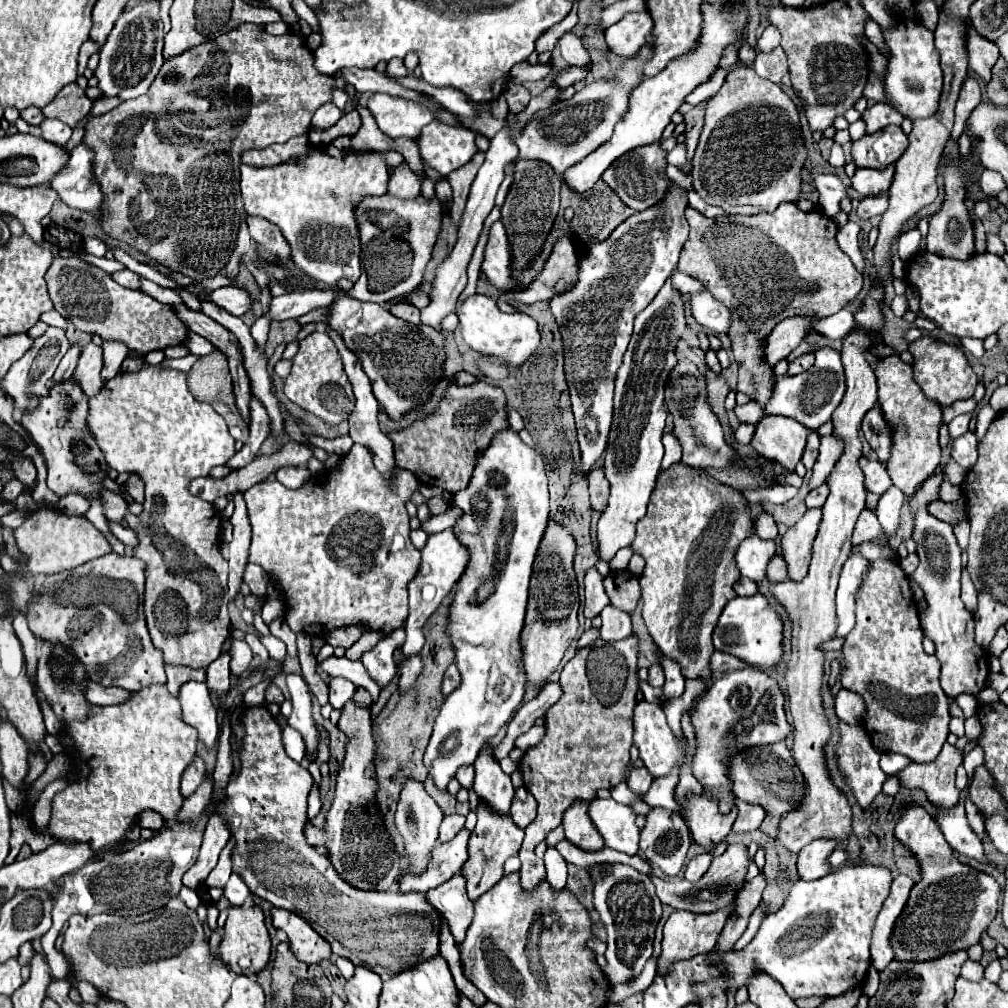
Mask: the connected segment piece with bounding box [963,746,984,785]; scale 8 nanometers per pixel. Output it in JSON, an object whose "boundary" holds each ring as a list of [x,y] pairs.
{"boundary":[[[976,746],[964,757],[963,767],[965,768],[969,781],[968,785],[971,784],[973,774],[977,766],[984,763],[984,752],[980,746]]]}

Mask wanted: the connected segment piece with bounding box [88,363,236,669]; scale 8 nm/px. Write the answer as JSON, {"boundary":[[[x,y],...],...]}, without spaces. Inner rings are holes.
{"boundary":[[[144,363],[138,371],[130,373],[130,371],[120,371],[114,379],[106,381],[104,387],[100,389],[100,393],[90,401],[90,413],[88,413],[88,427],[92,431],[92,435],[98,439],[98,445],[100,449],[104,451],[104,457],[106,457],[106,463],[116,469],[118,473],[124,473],[124,471],[130,471],[130,473],[138,473],[142,477],[142,481],[146,483],[146,501],[144,501],[144,513],[140,515],[142,519],[142,527],[138,529],[138,537],[140,537],[140,545],[136,547],[134,555],[140,557],[142,561],[146,561],[146,593],[144,593],[144,613],[146,613],[146,623],[148,623],[148,631],[152,635],[152,643],[156,649],[160,649],[164,653],[164,663],[168,665],[180,665],[180,667],[192,667],[192,669],[204,669],[208,667],[222,651],[222,643],[226,641],[228,637],[228,625],[230,625],[230,619],[228,619],[228,561],[220,555],[220,527],[222,527],[222,515],[214,509],[212,503],[208,501],[202,501],[198,499],[196,495],[192,495],[188,491],[188,483],[196,477],[206,477],[210,475],[210,471],[216,467],[216,465],[224,465],[234,453],[234,437],[228,433],[228,425],[226,421],[212,409],[210,403],[202,403],[202,401],[196,401],[194,395],[190,393],[188,385],[186,385],[186,373],[182,371],[174,371],[174,369],[166,369],[162,367],[162,363],[158,365],[150,365],[150,363]]]}

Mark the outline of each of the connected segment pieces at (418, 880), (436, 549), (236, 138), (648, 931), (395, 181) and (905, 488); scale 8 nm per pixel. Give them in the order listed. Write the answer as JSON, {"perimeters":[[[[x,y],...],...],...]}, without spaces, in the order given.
{"perimeters":[[[[464,827],[452,841],[438,843],[432,851],[432,859],[428,863],[428,869],[422,875],[404,875],[400,879],[400,891],[422,891],[426,893],[428,889],[438,887],[440,883],[448,881],[454,873],[460,871],[464,865],[464,859],[468,859],[468,839],[470,831]]],[[[450,529],[442,531],[442,533],[434,533],[428,537],[428,543],[422,549],[422,563],[418,569],[418,575],[412,579],[412,583],[408,585],[410,591],[410,613],[406,619],[406,641],[402,645],[404,655],[414,655],[420,653],[424,647],[424,623],[428,623],[430,615],[440,607],[440,603],[444,601],[444,597],[450,593],[450,589],[454,587],[454,583],[460,579],[460,575],[464,573],[464,567],[468,565],[468,547],[464,547],[458,539],[456,533]]],[[[242,23],[240,27],[208,41],[208,43],[200,43],[172,59],[166,59],[164,65],[160,67],[156,79],[152,81],[152,87],[130,101],[120,103],[116,109],[100,115],[100,117],[92,117],[86,123],[86,135],[84,135],[84,143],[88,147],[94,149],[96,159],[94,159],[94,177],[100,183],[104,195],[106,195],[106,203],[104,203],[104,215],[102,215],[102,227],[106,233],[110,233],[112,237],[128,243],[130,247],[138,249],[140,253],[148,255],[150,259],[154,259],[158,265],[168,265],[170,269],[176,269],[192,279],[206,279],[212,275],[218,275],[220,269],[228,263],[230,253],[236,245],[236,233],[240,227],[240,217],[244,213],[242,207],[242,199],[240,199],[240,157],[242,153],[250,151],[250,149],[266,149],[272,143],[284,143],[290,137],[302,135],[308,131],[310,127],[310,119],[314,115],[314,111],[332,101],[332,87],[340,87],[344,89],[346,81],[342,77],[328,77],[328,75],[320,75],[314,67],[312,67],[312,51],[294,35],[266,35],[262,31],[260,25],[254,23]]],[[[598,863],[598,865],[588,867],[588,875],[594,883],[594,907],[598,909],[606,925],[606,931],[608,931],[608,941],[606,941],[608,943],[608,949],[606,949],[608,967],[604,969],[604,973],[610,979],[610,983],[628,983],[636,975],[640,975],[640,971],[644,969],[644,963],[652,955],[652,939],[654,939],[656,923],[660,921],[660,915],[662,915],[662,903],[656,897],[654,885],[650,883],[650,879],[644,873],[638,873],[636,869],[632,869],[630,865]]],[[[406,161],[390,169],[388,195],[400,197],[400,199],[416,199],[420,197],[420,185],[422,185],[422,175],[414,173]]],[[[900,357],[880,359],[876,367],[876,379],[878,379],[878,395],[882,399],[878,403],[884,411],[886,421],[894,431],[892,457],[886,463],[886,467],[890,471],[892,483],[900,487],[900,491],[906,497],[910,497],[916,491],[916,487],[940,465],[938,429],[942,425],[942,407],[936,401],[928,399],[920,387],[916,387],[916,381],[912,377],[912,367],[904,363]]]]}

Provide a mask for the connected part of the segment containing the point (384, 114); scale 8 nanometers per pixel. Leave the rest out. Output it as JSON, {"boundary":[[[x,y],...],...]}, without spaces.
{"boundary":[[[374,93],[368,99],[368,109],[372,111],[380,131],[388,137],[418,137],[422,127],[426,127],[434,113],[422,103],[412,99],[396,99],[392,95]]]}

